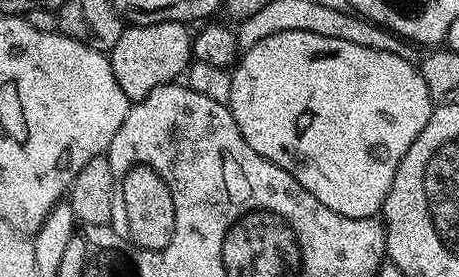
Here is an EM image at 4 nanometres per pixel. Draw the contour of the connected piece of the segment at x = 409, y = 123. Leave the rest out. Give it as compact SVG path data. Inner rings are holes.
M286 31L265 37L244 50L230 78L228 105L244 140L260 156L284 168L320 204L349 218L373 218L381 211L400 160L424 132L436 105L414 62L315 32Z

